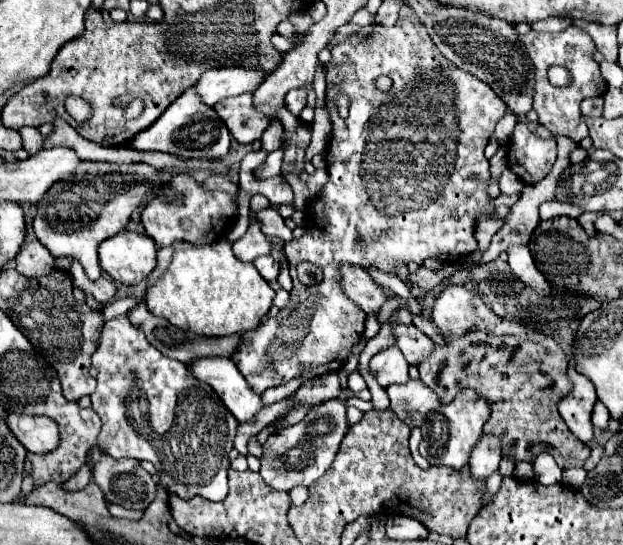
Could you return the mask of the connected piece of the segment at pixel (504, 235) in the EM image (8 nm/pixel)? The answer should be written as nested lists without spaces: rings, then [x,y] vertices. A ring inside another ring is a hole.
[[[556,136],[556,142],[558,142],[558,160],[556,160],[556,162],[554,162],[554,166],[552,166],[552,172],[550,172],[542,182],[538,182],[538,184],[534,184],[534,186],[524,186],[520,200],[510,208],[510,216],[508,216],[508,220],[506,220],[506,222],[504,222],[504,226],[494,234],[494,238],[492,238],[490,246],[486,248],[486,252],[482,254],[482,260],[480,260],[478,264],[488,264],[488,262],[496,260],[496,258],[498,258],[498,256],[500,256],[500,254],[510,246],[510,244],[528,244],[528,240],[530,240],[530,236],[532,236],[532,232],[534,232],[536,224],[540,222],[538,206],[540,206],[542,202],[546,202],[546,200],[552,200],[552,198],[554,198],[556,182],[558,182],[558,178],[560,178],[562,170],[568,166],[568,156],[570,156],[570,152],[576,148],[576,144],[574,144],[572,140],[568,140],[566,136]]]

